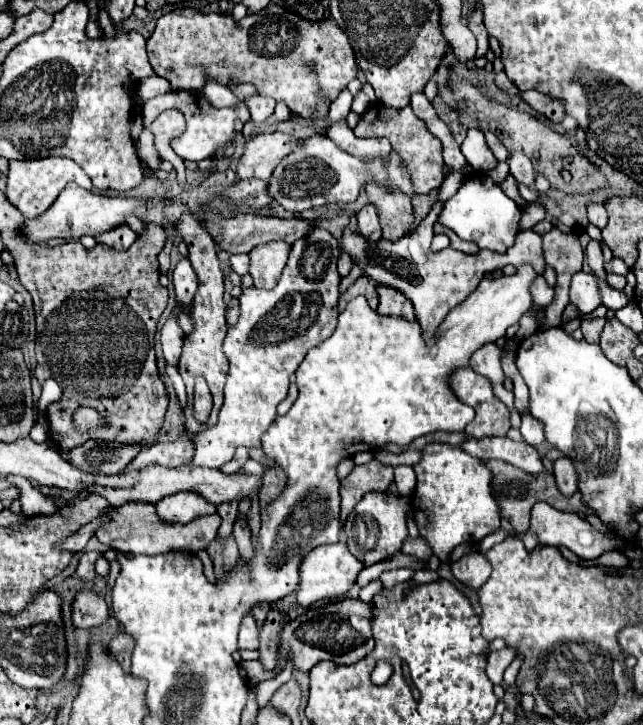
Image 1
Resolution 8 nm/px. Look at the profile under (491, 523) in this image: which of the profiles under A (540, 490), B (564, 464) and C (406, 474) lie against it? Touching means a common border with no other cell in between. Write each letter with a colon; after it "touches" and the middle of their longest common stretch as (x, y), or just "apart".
A: touches (490, 487)
B: apart
C: touches (415, 480)

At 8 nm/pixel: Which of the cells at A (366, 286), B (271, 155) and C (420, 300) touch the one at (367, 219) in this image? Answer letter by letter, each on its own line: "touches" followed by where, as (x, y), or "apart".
A: apart
B: apart
C: touches (362, 236)

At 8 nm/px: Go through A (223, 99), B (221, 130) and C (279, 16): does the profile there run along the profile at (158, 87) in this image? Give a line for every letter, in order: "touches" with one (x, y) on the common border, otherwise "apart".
A: apart
B: touches (155, 97)
C: touches (165, 79)

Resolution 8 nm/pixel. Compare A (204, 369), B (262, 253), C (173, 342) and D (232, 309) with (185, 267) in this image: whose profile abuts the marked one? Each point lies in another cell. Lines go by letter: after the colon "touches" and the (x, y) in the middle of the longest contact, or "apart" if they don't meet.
A: touches (196, 275)
B: apart
C: touches (181, 302)
D: apart

